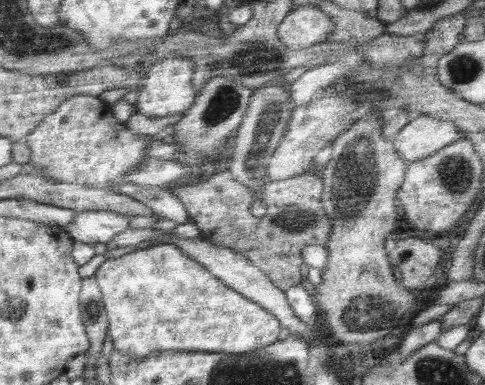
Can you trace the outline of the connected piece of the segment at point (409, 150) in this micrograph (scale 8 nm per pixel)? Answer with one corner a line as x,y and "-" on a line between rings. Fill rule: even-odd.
422,114
415,115
409,124
400,129
393,144
406,164
410,164
412,161
428,158
463,139
463,134
464,132
452,120

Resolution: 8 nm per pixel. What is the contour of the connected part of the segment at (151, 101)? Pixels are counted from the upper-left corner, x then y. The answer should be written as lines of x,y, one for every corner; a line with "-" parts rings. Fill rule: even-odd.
168,54
166,58
157,60
150,67
150,75
146,79
146,86
142,87
139,97
134,106
138,114
147,117
166,117
168,115
176,115
184,113
190,108
192,100
194,100
194,88
190,84
192,78
192,58
188,56
176,56
176,54

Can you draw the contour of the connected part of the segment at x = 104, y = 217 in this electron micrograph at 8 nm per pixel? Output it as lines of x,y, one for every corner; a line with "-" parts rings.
86,210
77,212
74,222
67,224
62,229
73,235
75,241
85,242
91,245
105,244
126,230
129,216
126,214
114,214
106,210

